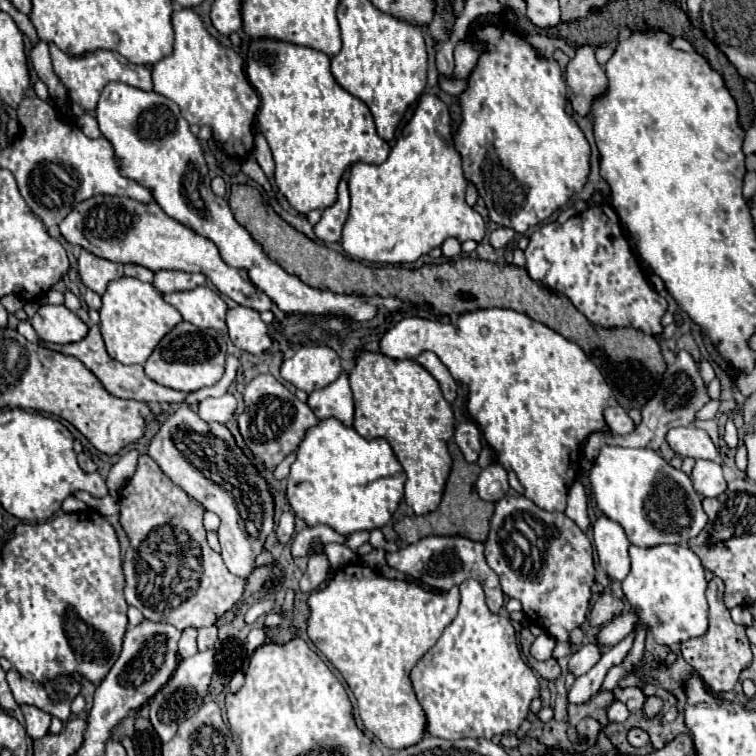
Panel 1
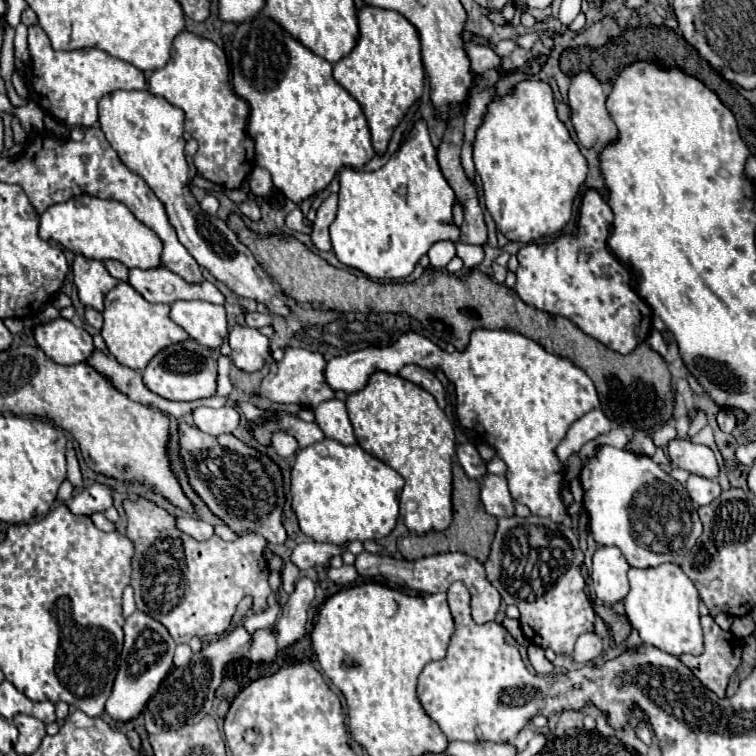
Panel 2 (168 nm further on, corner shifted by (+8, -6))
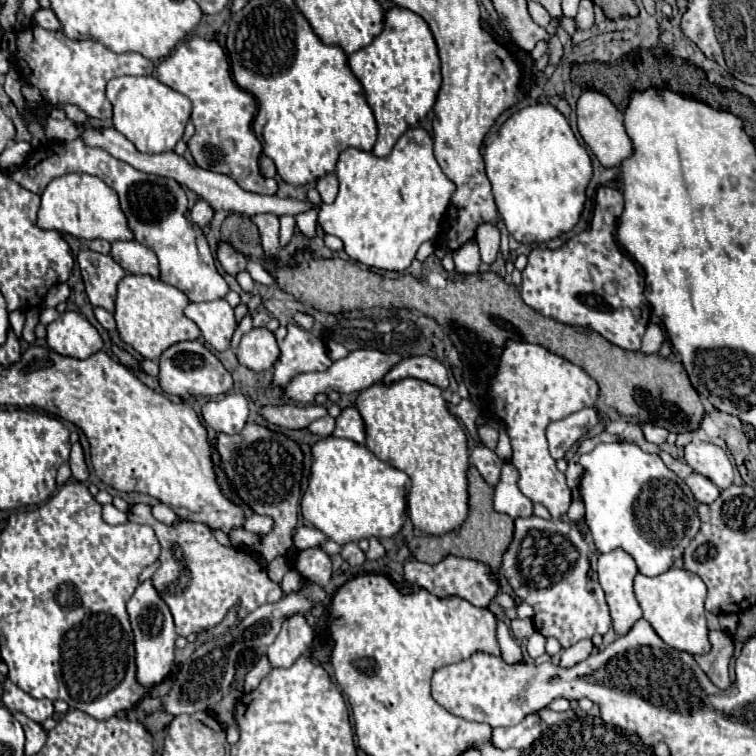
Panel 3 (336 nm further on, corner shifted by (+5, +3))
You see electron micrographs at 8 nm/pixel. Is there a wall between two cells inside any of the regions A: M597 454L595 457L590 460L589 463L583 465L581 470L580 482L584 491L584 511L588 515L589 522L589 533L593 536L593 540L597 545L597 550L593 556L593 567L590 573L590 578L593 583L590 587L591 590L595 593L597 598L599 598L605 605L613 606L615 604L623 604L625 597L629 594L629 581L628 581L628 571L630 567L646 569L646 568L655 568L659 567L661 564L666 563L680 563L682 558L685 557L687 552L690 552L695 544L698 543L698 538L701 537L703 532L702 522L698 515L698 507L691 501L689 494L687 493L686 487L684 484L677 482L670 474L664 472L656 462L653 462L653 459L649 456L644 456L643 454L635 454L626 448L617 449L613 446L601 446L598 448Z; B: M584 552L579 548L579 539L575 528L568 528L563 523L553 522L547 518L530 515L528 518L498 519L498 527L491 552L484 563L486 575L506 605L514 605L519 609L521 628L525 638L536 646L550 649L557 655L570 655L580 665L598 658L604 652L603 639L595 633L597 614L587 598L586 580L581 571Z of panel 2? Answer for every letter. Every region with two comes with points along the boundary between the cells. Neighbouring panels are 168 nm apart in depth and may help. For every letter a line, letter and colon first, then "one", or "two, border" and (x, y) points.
A: two, border (598, 547), (615, 546), (630, 566)
B: two, border (594, 633), (583, 633), (574, 642), (570, 655)

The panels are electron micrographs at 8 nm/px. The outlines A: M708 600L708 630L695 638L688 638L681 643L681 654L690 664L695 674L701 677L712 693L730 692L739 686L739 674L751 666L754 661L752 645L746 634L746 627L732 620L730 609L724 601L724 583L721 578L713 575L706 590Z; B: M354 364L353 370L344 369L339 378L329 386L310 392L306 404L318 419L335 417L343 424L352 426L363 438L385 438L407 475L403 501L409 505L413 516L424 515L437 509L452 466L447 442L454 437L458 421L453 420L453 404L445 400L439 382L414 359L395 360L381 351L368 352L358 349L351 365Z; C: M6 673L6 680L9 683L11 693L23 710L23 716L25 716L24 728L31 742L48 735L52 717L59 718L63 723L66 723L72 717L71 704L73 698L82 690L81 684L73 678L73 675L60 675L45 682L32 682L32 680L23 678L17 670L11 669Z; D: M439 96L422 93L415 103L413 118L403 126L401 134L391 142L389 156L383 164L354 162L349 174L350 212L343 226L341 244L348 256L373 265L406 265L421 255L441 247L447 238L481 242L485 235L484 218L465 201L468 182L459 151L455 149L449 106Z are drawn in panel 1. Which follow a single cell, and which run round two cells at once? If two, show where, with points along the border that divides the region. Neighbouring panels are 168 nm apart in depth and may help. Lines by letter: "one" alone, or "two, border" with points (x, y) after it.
A: one
B: two, border (347, 370), (347, 379), (353, 399), (352, 425)
C: two, border (20, 705), (25, 703), (35, 705), (52, 716)
D: one

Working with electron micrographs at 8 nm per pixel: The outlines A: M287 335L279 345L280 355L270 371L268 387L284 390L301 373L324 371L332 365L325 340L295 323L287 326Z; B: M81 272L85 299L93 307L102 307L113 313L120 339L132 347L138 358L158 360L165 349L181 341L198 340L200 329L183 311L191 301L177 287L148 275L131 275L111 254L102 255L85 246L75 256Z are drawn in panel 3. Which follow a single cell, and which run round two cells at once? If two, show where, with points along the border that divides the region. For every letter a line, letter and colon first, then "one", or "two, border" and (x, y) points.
A: one
B: two, border (127, 274), (116, 285), (113, 312)

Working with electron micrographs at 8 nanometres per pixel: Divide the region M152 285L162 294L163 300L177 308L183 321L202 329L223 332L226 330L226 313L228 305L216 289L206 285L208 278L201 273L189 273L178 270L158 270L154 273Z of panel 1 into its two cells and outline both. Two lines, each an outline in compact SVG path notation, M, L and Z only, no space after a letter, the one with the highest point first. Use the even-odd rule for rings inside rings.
M158 270L154 274L152 285L162 295L170 292L194 290L194 288L206 285L208 280L204 274L178 270Z
M203 285L194 290L164 293L162 297L177 308L183 321L202 329L226 330L228 305L216 289Z

